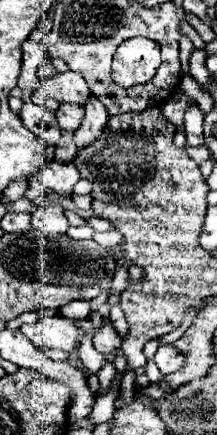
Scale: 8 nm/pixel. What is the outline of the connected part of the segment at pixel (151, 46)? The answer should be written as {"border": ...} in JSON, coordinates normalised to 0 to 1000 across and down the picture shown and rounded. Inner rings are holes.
{"border":[[[594,87],[539,110],[521,129],[512,175],[548,198],[604,202],[622,193],[650,193],[705,179],[733,147],[742,147],[742,120],[714,92]],[[641,147],[650,147],[650,166],[631,161]]]}

